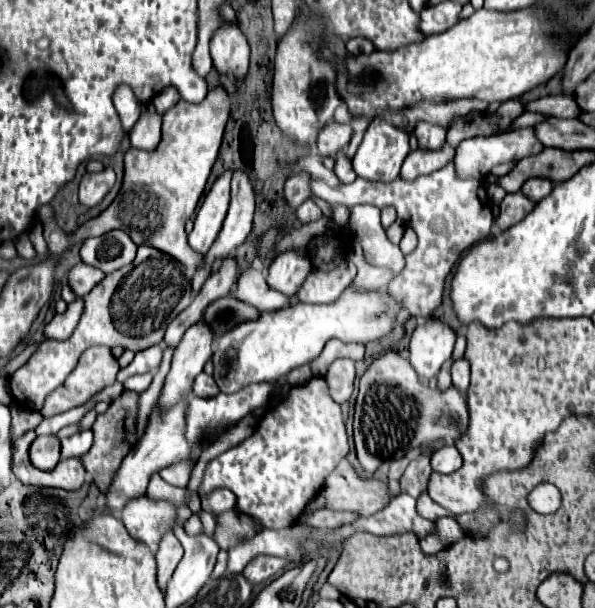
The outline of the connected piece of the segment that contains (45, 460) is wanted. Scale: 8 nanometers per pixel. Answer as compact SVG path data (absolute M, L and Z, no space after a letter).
M38 436L30 446L30 462L40 470L52 470L60 460L60 440L56 436Z

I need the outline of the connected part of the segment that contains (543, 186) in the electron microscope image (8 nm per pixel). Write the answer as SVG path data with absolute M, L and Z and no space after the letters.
M530 178L522 186L522 194L526 198L532 198L532 202L540 202L544 196L550 194L552 188L554 188L554 182L546 180L546 178Z

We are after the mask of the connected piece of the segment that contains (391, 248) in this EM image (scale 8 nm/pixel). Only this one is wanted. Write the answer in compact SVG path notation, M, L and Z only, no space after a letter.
M358 204L350 214L350 228L372 266L388 266L398 274L404 268L404 254L392 244L380 224L380 208Z

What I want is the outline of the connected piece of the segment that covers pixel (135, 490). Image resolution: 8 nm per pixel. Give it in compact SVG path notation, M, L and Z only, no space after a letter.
M182 402L182 406L174 406L174 410L170 410L170 414L158 414L158 404L152 408L150 416L148 416L148 424L144 428L142 438L138 440L138 444L130 450L130 454L124 458L112 486L108 492L108 502L106 506L114 512L122 510L126 506L126 502L130 498L136 498L140 494L146 494L146 486L148 480L154 472L162 470L164 466L170 466L178 460L188 458L190 446L182 434L182 430L186 428L186 402Z

